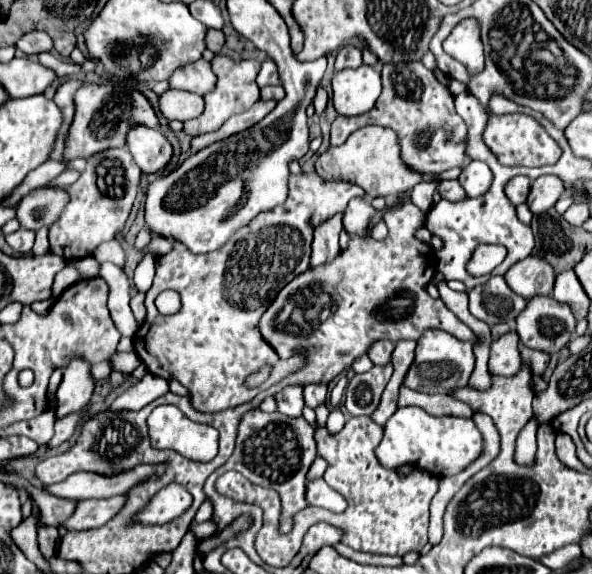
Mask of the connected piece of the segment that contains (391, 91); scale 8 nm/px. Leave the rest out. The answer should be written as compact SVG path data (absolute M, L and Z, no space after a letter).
M397 63L383 65L383 93L377 99L375 107L363 115L343 117L339 115L331 125L331 143L341 145L353 131L365 125L381 125L391 127L399 133L399 143L403 147L403 161L415 171L423 171L423 175L443 173L453 167L463 167L467 163L465 141L467 141L467 125L455 113L451 91L437 81L433 71L429 71L423 63Z

